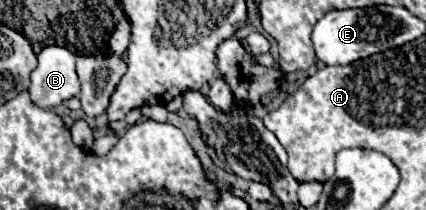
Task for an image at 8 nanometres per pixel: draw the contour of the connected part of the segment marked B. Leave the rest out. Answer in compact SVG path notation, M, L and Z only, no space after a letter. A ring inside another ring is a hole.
M46 46L38 54L38 66L30 76L30 96L40 108L54 108L80 94L76 54L70 48Z

